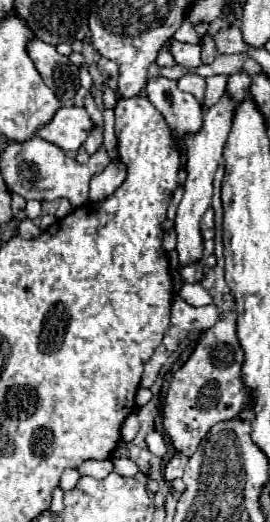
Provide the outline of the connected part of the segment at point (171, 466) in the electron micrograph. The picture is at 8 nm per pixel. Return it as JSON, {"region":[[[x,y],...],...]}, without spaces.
{"region":[[[175,451],[175,455],[173,455],[173,457],[165,463],[165,469],[163,469],[163,479],[171,483],[173,479],[181,477],[181,475],[183,475],[185,465],[187,465],[187,457],[185,457],[183,453],[177,453],[177,451]]]}

